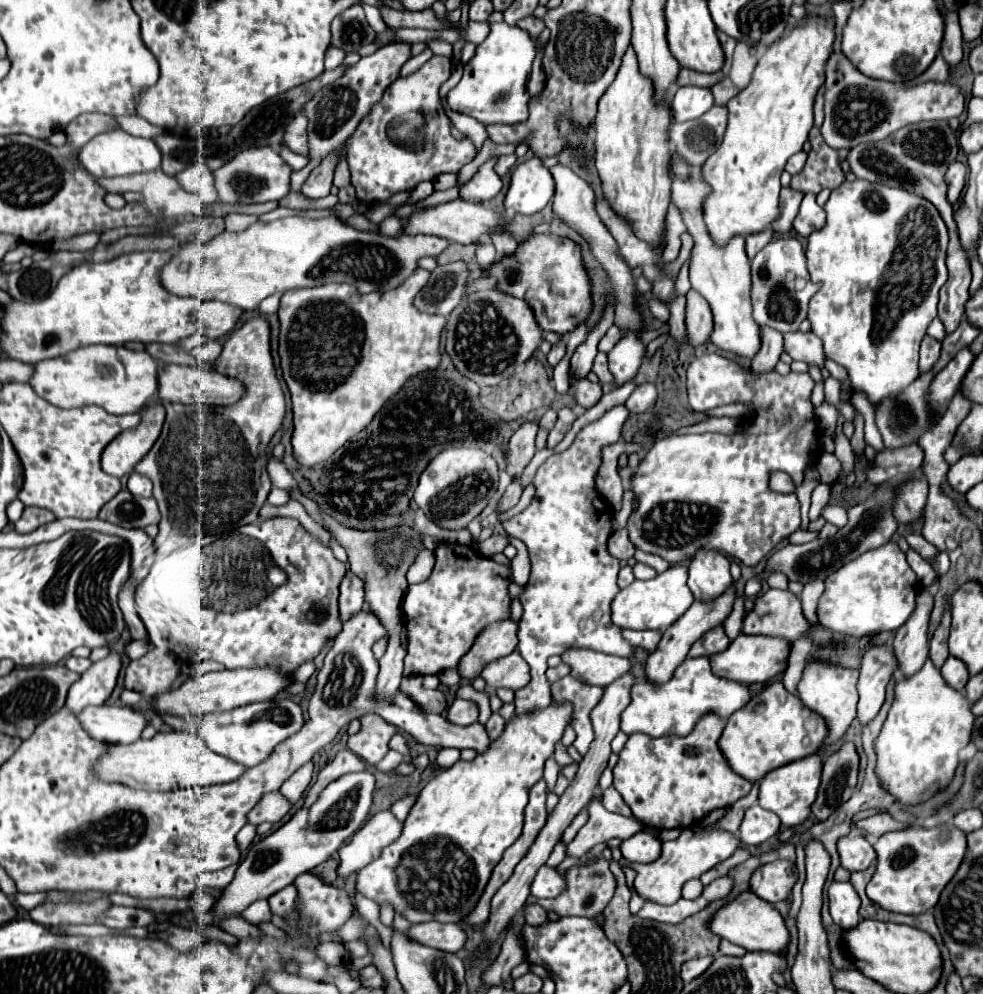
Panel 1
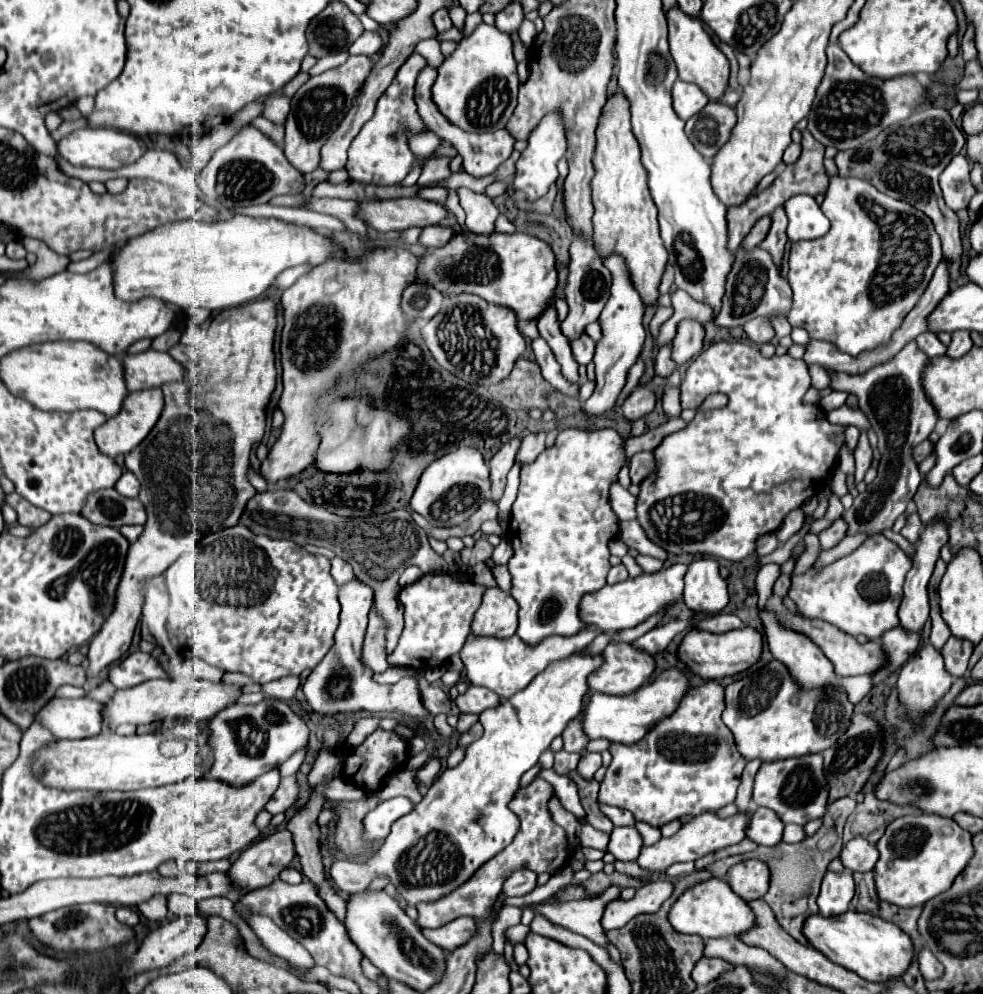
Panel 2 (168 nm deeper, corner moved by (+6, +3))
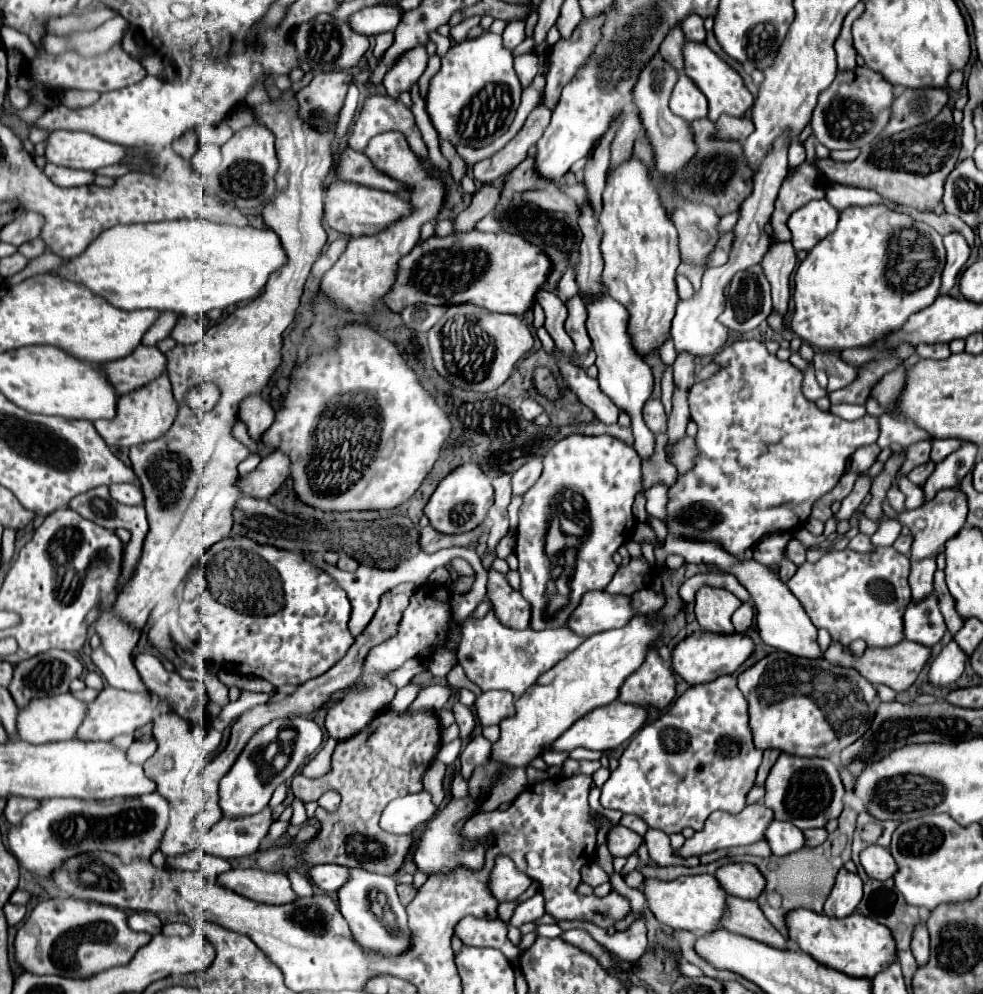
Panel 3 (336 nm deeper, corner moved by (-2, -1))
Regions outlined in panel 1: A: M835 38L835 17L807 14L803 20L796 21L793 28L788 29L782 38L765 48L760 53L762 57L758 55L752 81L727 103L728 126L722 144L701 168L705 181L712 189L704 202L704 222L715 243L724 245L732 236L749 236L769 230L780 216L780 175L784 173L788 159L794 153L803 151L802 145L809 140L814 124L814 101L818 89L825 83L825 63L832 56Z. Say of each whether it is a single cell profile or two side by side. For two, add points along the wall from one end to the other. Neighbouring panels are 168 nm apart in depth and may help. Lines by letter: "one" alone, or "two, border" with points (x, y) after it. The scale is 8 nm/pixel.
A: one

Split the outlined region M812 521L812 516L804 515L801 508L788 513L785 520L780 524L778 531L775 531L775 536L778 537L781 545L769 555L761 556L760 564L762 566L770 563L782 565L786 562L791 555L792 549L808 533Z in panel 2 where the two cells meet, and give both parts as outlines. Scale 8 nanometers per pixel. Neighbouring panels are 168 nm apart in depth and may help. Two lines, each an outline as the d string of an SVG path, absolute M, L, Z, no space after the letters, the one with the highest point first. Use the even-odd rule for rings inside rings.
M801 508L794 509L793 512L788 513L785 520L780 524L778 531L775 531L778 541L781 544L785 543L793 534L796 534L804 525L805 518L806 515L804 515Z
M806 516L802 528L796 534L793 534L793 536L791 536L791 538L789 538L785 543L782 543L779 548L774 550L774 552L764 557L761 556L760 564L762 564L762 566L770 563L782 565L784 562L786 562L791 555L792 549L808 533L812 521L812 516Z

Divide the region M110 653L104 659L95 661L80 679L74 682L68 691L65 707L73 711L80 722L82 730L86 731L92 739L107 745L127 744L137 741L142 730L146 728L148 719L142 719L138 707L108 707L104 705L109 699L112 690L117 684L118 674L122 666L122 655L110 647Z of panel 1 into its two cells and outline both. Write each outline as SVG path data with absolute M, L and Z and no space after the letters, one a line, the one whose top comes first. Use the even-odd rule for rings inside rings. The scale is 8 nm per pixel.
M110 647L104 659L95 661L68 691L65 707L77 715L84 707L104 705L117 684L122 655Z
M88 706L77 713L82 730L92 739L107 745L137 741L148 719L142 719L138 707Z

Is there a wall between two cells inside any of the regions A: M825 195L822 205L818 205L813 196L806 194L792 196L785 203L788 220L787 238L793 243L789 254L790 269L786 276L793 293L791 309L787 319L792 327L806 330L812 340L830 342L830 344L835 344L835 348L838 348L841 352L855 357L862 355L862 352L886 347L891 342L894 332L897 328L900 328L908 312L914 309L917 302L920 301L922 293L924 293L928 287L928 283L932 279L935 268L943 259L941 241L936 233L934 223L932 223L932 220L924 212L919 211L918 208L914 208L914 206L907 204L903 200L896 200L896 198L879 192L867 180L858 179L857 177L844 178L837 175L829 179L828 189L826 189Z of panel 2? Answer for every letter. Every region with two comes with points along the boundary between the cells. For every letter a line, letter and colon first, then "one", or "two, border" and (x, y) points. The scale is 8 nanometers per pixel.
A: two, border (821, 205), (821, 211), (829, 221), (829, 230), (819, 237), (800, 239), (793, 243)

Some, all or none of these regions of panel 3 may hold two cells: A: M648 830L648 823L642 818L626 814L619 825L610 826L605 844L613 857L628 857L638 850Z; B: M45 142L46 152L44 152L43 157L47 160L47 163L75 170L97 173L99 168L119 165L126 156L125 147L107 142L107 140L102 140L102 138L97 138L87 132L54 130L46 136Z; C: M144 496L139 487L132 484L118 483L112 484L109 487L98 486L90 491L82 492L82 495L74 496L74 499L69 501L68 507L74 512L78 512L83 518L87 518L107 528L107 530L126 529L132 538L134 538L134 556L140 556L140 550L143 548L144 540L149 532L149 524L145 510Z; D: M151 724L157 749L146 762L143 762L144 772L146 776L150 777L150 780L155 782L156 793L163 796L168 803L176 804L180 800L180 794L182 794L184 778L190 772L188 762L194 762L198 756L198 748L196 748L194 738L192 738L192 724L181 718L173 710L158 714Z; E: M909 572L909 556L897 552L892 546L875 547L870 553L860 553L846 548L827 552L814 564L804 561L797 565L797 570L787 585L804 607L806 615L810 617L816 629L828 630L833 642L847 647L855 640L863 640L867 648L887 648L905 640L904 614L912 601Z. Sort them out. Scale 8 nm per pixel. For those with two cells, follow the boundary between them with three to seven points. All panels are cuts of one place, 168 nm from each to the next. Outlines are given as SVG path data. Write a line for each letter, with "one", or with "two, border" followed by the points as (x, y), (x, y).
A: two, border (619, 825), (629, 827), (642, 837)
B: one
C: two, border (109, 487), (109, 495), (118, 502), (128, 505), (142, 504)
D: one
E: one

